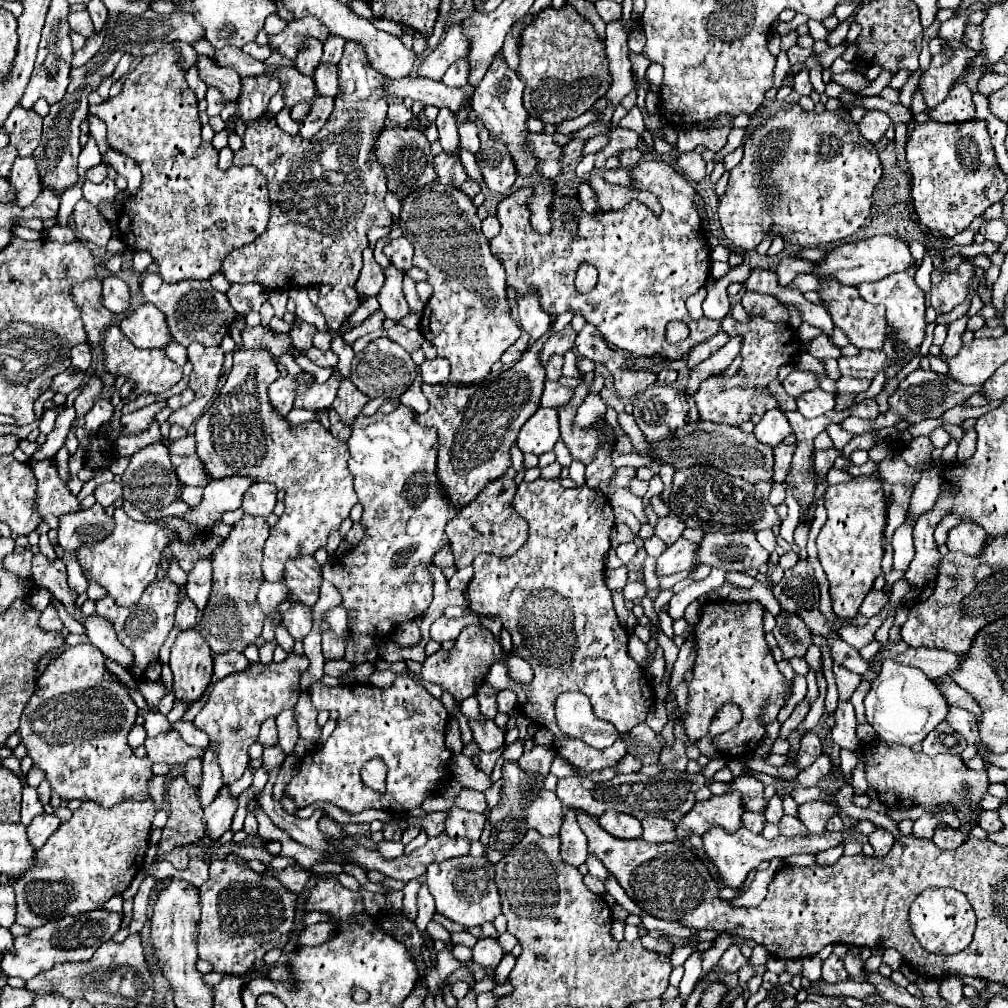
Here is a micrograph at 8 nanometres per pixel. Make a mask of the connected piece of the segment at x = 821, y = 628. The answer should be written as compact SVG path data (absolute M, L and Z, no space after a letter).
M800 560L794 568L786 570L780 584L772 588L772 594L784 610L800 616L814 634L831 638L839 636L833 630L834 623L828 622L818 610L820 592L808 560Z

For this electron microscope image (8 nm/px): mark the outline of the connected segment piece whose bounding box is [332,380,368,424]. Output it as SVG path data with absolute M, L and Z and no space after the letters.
M340 380L340 390L332 408L340 414L344 424L352 424L366 402L368 398L364 398L364 394L350 380Z

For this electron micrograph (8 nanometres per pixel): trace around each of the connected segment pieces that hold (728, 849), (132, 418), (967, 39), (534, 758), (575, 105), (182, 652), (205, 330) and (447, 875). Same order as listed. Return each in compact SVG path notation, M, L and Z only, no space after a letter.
M858 820L852 830L824 832L824 834L808 834L808 838L796 838L796 836L784 838L784 836L778 836L774 840L766 840L760 834L752 834L746 828L740 828L734 834L728 834L724 830L710 830L708 834L702 836L702 840L704 840L704 852L706 852L708 860L714 864L714 868L718 870L718 876L724 882L724 886L738 888L746 880L748 872L752 868L758 868L766 860L772 860L772 858L788 858L792 854L806 854L806 852L808 854L820 854L820 852L828 850L828 848L834 848L834 846L842 844L846 840L846 836L852 836L852 834L870 834L872 830L876 830L876 826L872 822Z
M158 400L158 402L150 404L150 406L144 406L142 410L136 410L132 414L122 416L120 418L120 422L122 422L120 436L130 436L130 434L142 434L142 432L146 432L148 426L152 422L156 422L156 414L162 412L166 406L168 406L166 400Z
M967 23L961 42L974 51L979 52L981 50L981 40L982 26Z
M534 746L528 754L522 754L518 766L528 774L548 776L552 760L554 760L554 750L550 746Z
M570 4L558 10L546 8L538 12L522 32L518 56L520 64L516 74L526 84L524 108L530 116L548 124L558 124L588 112L598 98L604 98L610 86L604 44L598 40L592 24Z
M198 630L180 632L180 636L176 638L176 642L172 646L168 664L170 664L172 676L174 676L172 690L174 690L176 700L180 700L184 704L194 704L196 700L200 700L212 682L212 650L210 650L208 642L200 636Z
M150 274L142 280L142 296L146 302L158 306L170 328L170 334L182 346L200 342L202 346L220 346L236 312L230 308L226 296L210 286L210 282L178 282L166 284L158 274Z
M464 856L464 858L450 858L438 864L430 864L426 870L426 886L430 890L430 894L436 900L436 912L444 914L446 918L462 924L462 926L482 926L484 922L492 922L500 912L500 896L498 896L498 888L494 884L494 866L488 864L486 858L474 858L474 856Z

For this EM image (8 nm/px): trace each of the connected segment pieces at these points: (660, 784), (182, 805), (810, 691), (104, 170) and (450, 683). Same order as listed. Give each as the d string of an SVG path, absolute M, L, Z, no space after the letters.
M660 772L656 776L644 776L644 774L622 774L608 782L590 782L582 780L578 776L562 778L556 786L556 796L560 802L564 802L564 808L584 810L590 816L598 818L604 810L618 810L624 814L630 814L638 820L646 816L658 816L668 818L672 822L678 822L692 806L694 806L694 792L702 786L706 786L710 780L706 780L700 774L688 774L688 772Z
M172 776L168 780L166 802L170 806L170 818L162 828L158 856L168 854L168 850L176 846L198 842L204 836L204 814L198 804L196 788L188 786L182 776Z
M809 669L806 675L806 680L807 680L807 694L805 700L808 703L812 703L818 697L819 692L816 683L815 673L811 669Z
M100 162L98 166L92 166L92 168L86 172L86 180L96 182L96 184L100 184L106 176L108 176L108 164L104 164L104 162Z
M480 624L478 626L468 626L468 630L460 632L452 650L438 650L436 654L432 654L424 660L422 676L428 682L440 684L442 690L446 690L456 702L462 702L464 698L476 694L476 690L482 686L484 676L488 674L490 666L498 660L508 664L508 670L510 670L510 676L512 676L514 682L528 684L532 680L532 668L524 658L504 652L500 640L490 630L486 630L484 626L480 626Z

